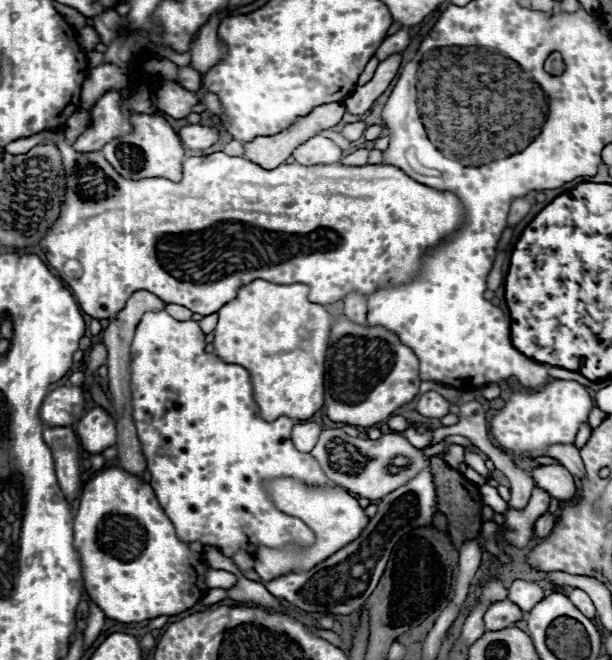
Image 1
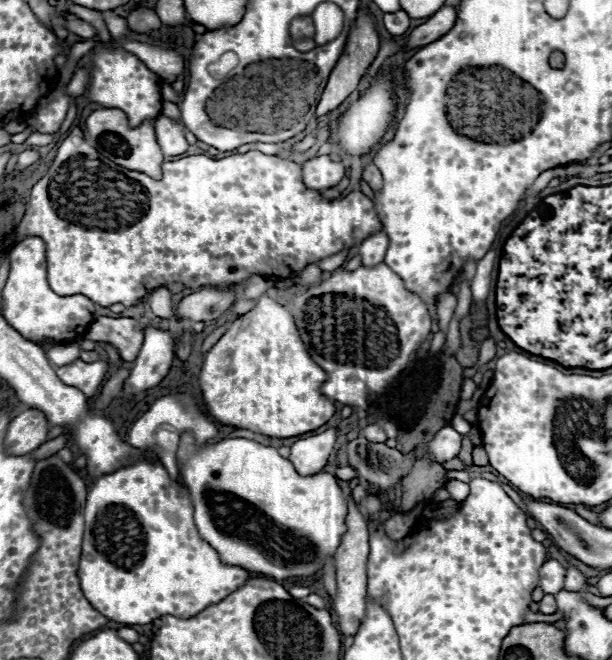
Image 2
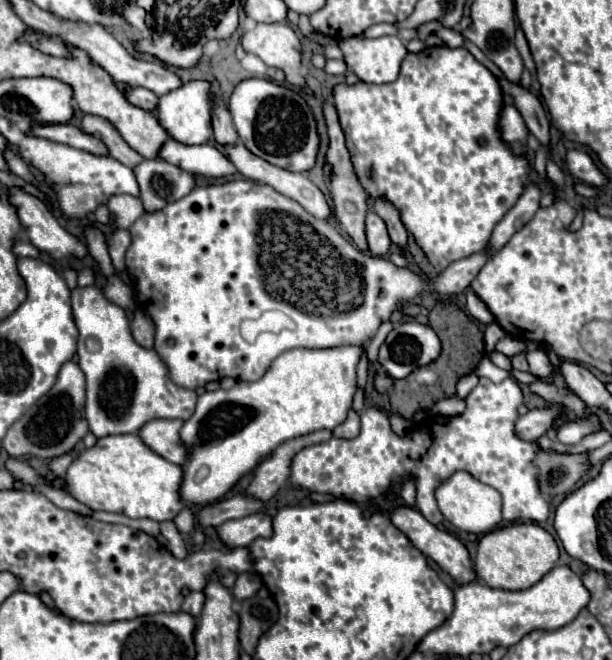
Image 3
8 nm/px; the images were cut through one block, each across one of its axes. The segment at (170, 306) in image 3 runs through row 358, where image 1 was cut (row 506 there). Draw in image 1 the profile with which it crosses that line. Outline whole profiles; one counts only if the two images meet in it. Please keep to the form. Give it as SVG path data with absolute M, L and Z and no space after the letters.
M166 310L144 314L132 340L130 370L136 430L144 446L150 486L160 506L172 520L180 540L216 546L224 556L232 556L238 548L252 554L256 546L276 548L288 542L310 546L314 542L312 530L298 518L276 510L262 488L262 480L276 476L300 478L308 484L326 484L330 480L310 454L294 448L290 440L290 432L296 424L294 420L278 418L274 422L264 422L258 418L248 370L236 364L224 364L216 354L208 354L204 348L204 332L198 322L178 322Z

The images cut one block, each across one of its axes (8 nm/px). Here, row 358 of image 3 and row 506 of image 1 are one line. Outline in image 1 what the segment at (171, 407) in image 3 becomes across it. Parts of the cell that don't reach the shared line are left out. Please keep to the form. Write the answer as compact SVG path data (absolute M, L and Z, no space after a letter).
M120 466L102 470L84 486L74 520L74 548L80 556L82 578L90 598L104 610L108 618L118 622L144 622L158 616L186 612L210 590L206 586L208 562L204 554L190 550L190 544L176 536L176 530L164 514L164 508L158 504L152 486Z

